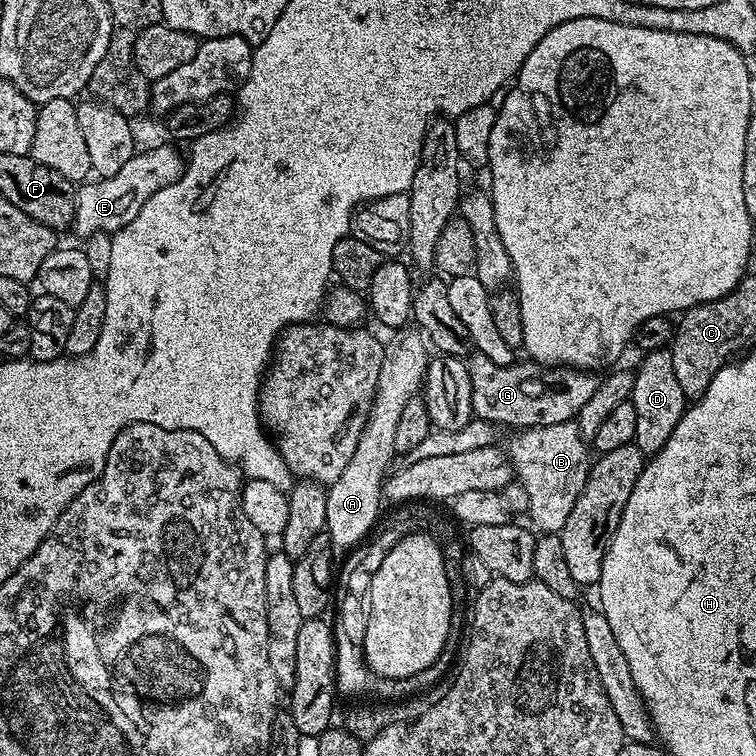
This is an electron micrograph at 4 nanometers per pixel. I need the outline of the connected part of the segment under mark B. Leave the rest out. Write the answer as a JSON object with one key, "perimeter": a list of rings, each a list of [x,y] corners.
{"perimeter":[[[567,420],[554,426],[525,428],[513,436],[516,437],[506,447],[506,455],[515,479],[526,488],[530,498],[527,519],[532,519],[531,527],[537,533],[558,534],[566,526],[566,518],[570,518],[570,510],[574,510],[574,502],[578,502],[588,481],[590,448],[580,434],[579,423]]]}

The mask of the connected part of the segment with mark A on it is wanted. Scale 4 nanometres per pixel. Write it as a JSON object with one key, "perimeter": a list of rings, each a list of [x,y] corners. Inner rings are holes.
{"perimeter":[[[400,336],[397,340],[387,341],[374,402],[370,406],[362,438],[358,438],[358,446],[354,446],[354,455],[351,456],[346,470],[342,470],[342,478],[327,485],[326,531],[332,543],[333,553],[351,552],[381,519],[380,504],[382,505],[386,473],[389,471],[388,463],[398,456],[394,446],[394,433],[398,431],[402,409],[405,408],[406,402],[410,402],[410,398],[414,398],[421,391],[424,376],[428,373],[430,352],[425,341],[420,336],[419,338]]]}

